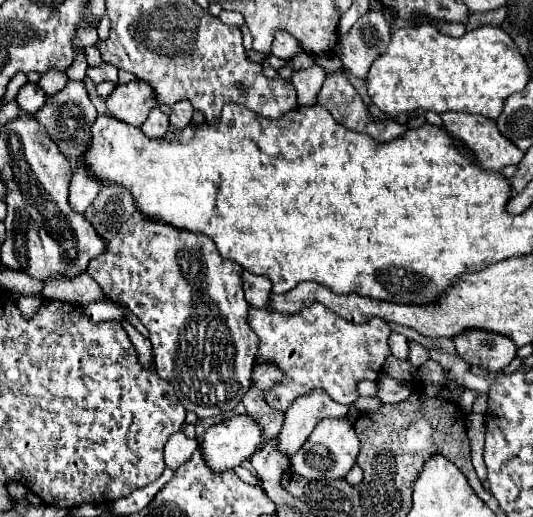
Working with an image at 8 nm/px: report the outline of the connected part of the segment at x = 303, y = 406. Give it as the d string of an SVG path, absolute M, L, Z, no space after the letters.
M312 391L292 403L292 407L284 415L284 427L278 435L278 449L290 459L314 431L316 423L326 417L346 417L348 407L340 405L324 391Z

